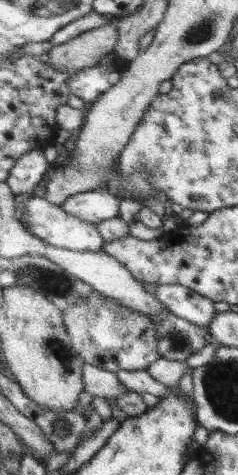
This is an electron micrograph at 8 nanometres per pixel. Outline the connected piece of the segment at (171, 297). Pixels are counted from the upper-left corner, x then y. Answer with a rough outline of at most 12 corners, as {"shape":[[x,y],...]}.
{"shape":[[160,284],[169,311],[207,326],[212,300],[186,285]]}

